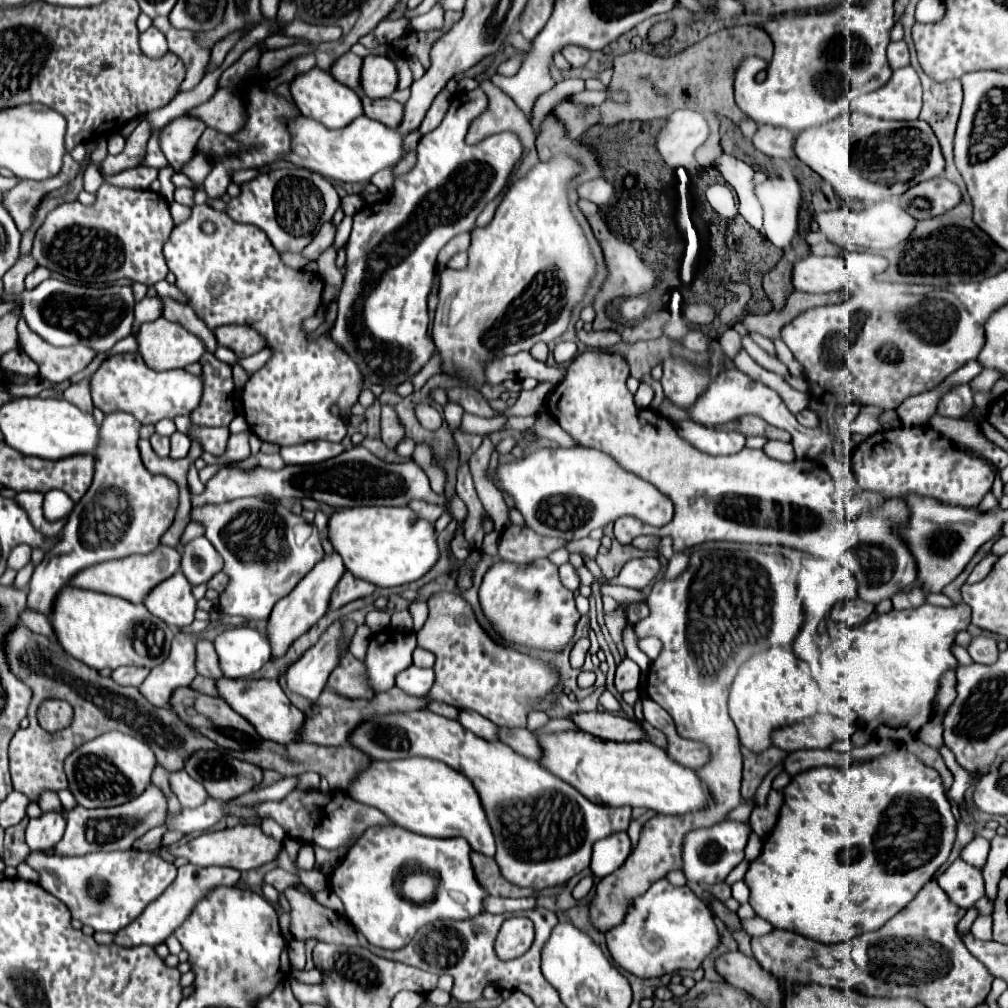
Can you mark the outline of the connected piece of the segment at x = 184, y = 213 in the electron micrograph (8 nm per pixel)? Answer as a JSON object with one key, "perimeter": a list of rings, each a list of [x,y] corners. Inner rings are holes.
{"perimeter":[[[175,201],[170,204],[170,213],[172,217],[174,217],[174,223],[178,225],[178,223],[182,223],[184,219],[188,219],[191,214],[191,208],[182,207],[181,204],[176,203]]]}

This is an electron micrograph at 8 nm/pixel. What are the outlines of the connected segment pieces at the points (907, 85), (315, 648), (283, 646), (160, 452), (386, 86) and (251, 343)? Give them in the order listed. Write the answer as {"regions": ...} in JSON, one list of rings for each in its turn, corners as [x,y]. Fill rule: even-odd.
{"regions":[[[[910,65],[896,69],[884,87],[856,99],[854,109],[880,119],[916,119],[922,109],[922,87],[916,71]]],[[[340,621],[332,623],[324,635],[286,671],[286,685],[292,693],[316,701],[336,667],[336,635],[340,635]]],[[[332,551],[330,555],[324,555],[324,559],[294,587],[294,591],[290,595],[286,595],[284,599],[280,599],[274,605],[270,621],[268,621],[268,639],[272,643],[274,657],[284,655],[288,645],[292,641],[296,641],[302,633],[306,633],[328,611],[332,593],[344,573],[346,573],[346,567],[344,567],[342,557],[336,551]]],[[[154,433],[154,435],[150,437],[150,443],[152,443],[152,449],[154,449],[154,453],[156,453],[158,457],[168,457],[168,455],[170,455],[170,439],[168,439],[168,437]]],[[[366,57],[362,65],[364,95],[388,97],[398,89],[398,69],[388,57]]],[[[224,325],[214,329],[214,335],[220,345],[230,347],[238,357],[254,355],[268,345],[268,341],[248,325]]]]}

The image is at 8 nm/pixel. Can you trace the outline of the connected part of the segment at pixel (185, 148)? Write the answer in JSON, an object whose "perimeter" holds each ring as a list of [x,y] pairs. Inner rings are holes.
{"perimeter":[[[188,115],[176,117],[162,129],[160,149],[164,151],[164,157],[176,171],[180,171],[180,167],[194,155],[204,129],[206,123],[202,119]]]}

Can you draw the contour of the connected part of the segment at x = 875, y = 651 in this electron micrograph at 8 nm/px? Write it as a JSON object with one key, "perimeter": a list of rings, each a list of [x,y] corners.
{"perimeter":[[[958,603],[952,607],[934,607],[934,605],[920,605],[916,609],[896,611],[892,609],[886,615],[878,615],[876,619],[852,627],[846,633],[840,635],[830,647],[826,647],[820,655],[820,681],[826,685],[828,691],[844,699],[852,711],[860,719],[872,719],[878,717],[882,725],[896,727],[900,725],[908,727],[912,725],[914,733],[928,723],[934,715],[934,699],[940,689],[940,679],[948,669],[958,667],[958,659],[952,653],[954,639],[960,631],[966,631],[970,625],[970,613],[972,609],[966,603]]]}

